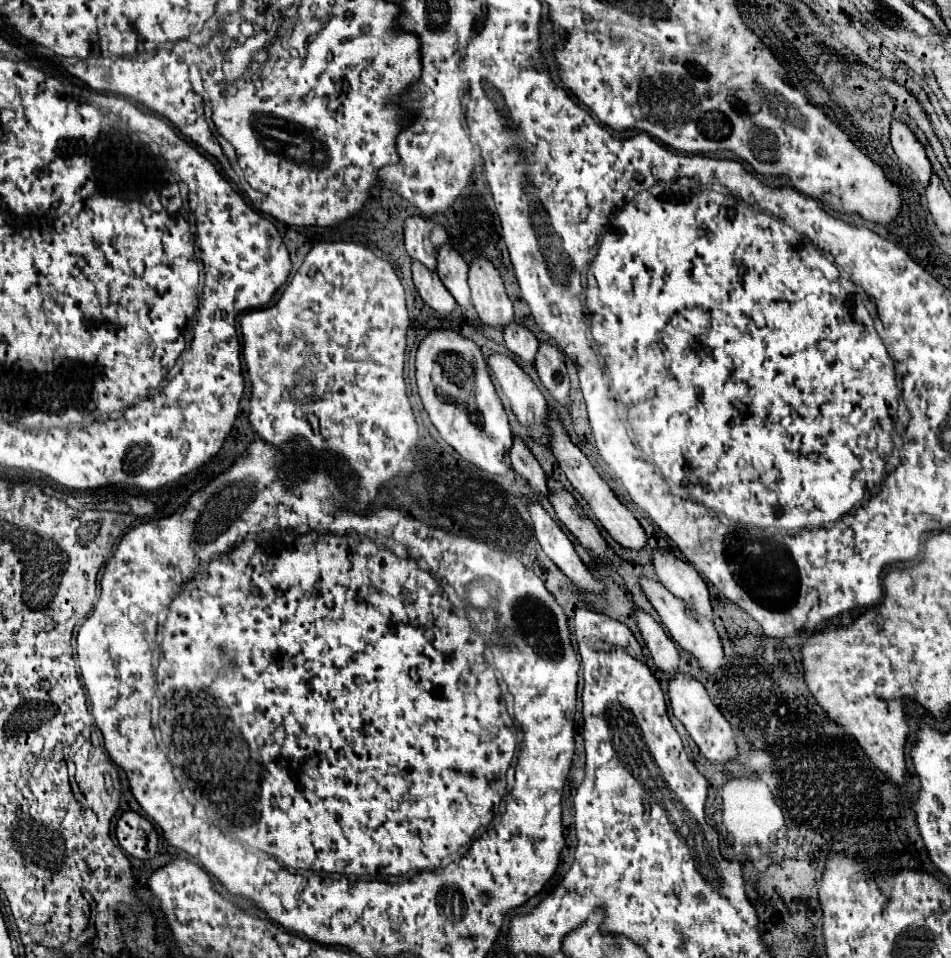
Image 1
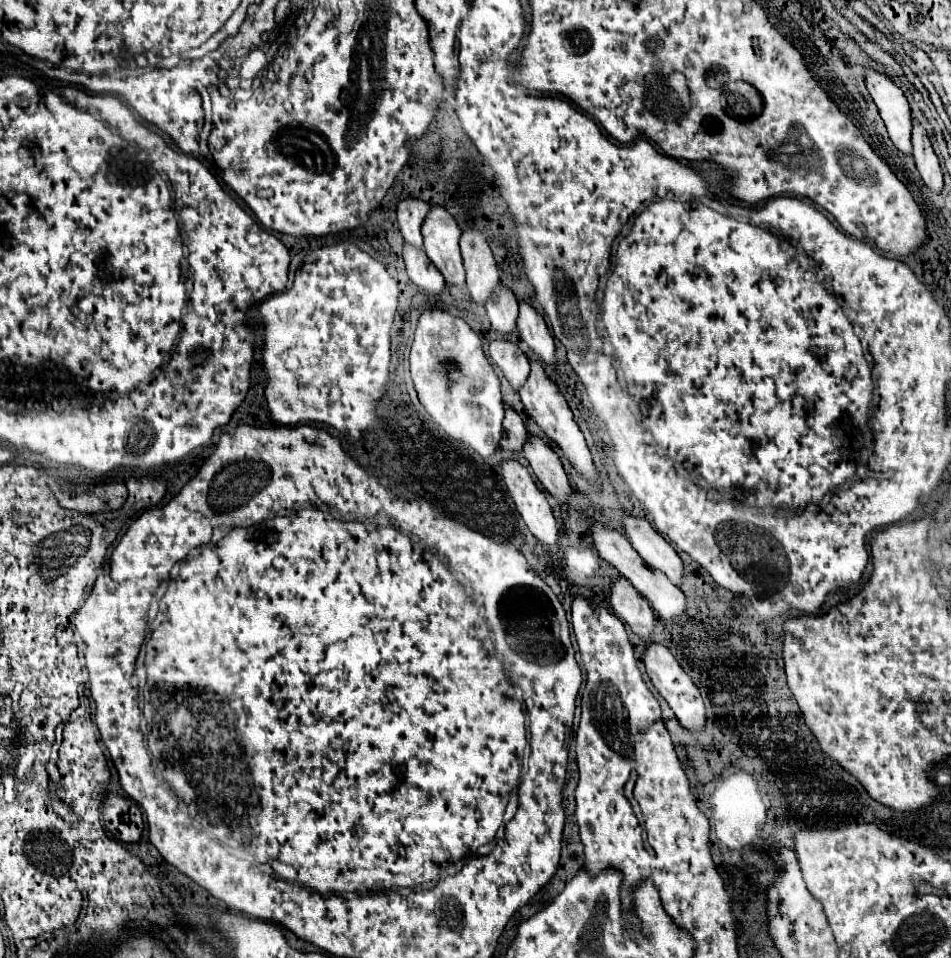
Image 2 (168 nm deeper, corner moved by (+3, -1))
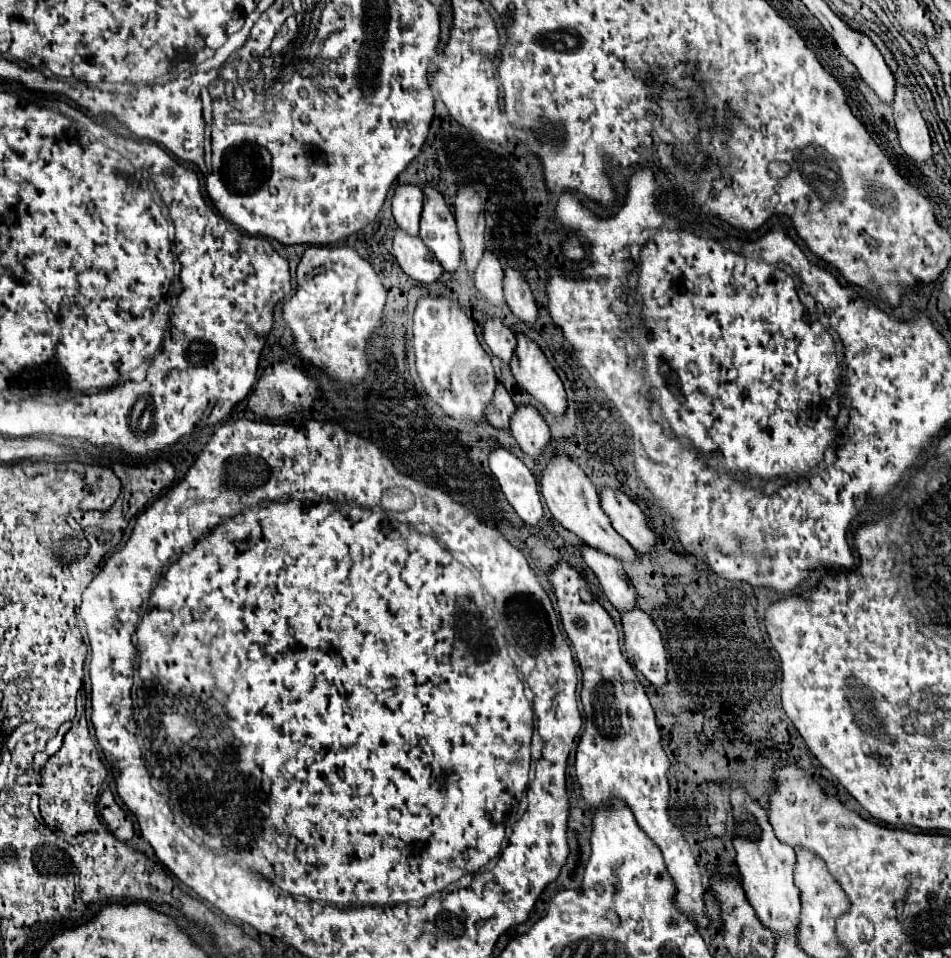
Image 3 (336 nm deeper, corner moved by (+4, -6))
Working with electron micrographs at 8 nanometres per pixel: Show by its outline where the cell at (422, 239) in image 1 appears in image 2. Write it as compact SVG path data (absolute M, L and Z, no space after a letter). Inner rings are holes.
M407 198L397 204L397 222L399 222L399 230L403 234L403 240L419 250L423 250L421 226L423 226L429 210L431 210L429 204L415 200L415 198Z

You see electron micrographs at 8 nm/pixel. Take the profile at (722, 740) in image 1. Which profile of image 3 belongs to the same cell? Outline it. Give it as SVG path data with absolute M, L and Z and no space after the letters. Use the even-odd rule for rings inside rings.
M640 607L622 613L624 649L634 667L656 687L666 683L666 649L654 621Z

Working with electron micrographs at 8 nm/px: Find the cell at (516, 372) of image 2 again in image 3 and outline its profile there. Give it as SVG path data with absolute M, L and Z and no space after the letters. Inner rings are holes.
M486 315L484 319L484 341L492 349L496 357L500 357L504 363L510 363L512 353L516 349L516 335L514 331L500 319Z

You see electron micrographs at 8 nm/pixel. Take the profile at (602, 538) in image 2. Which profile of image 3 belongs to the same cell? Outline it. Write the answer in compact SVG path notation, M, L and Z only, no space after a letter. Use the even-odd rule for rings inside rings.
M556 453L546 463L546 467L542 469L542 475L540 475L540 493L542 493L544 501L546 501L552 517L556 521L560 521L566 529L570 529L572 533L576 533L586 545L596 547L600 551L606 551L608 555L612 555L612 557L616 557L616 559L620 559L624 563L634 561L634 549L610 525L610 519L606 517L606 513L600 507L600 497L598 497L596 487L590 481L590 477L566 453Z

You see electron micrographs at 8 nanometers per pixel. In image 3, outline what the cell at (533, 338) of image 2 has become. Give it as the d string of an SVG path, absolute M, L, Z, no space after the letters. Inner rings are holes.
M504 267L504 297L512 313L524 321L524 323L534 323L538 309L536 301L532 295L532 289L522 273L518 273L512 267Z

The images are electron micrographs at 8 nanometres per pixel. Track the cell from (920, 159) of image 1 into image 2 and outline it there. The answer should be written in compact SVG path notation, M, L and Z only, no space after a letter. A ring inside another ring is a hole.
M867 72L867 90L875 100L879 114L885 122L891 142L899 152L911 156L911 110L903 92L885 76L877 72Z

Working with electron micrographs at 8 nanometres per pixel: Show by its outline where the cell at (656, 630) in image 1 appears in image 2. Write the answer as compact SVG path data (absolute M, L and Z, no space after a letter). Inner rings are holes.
M621 578L611 586L611 606L615 614L641 638L649 640L655 630L655 616L649 602L637 594L629 580Z

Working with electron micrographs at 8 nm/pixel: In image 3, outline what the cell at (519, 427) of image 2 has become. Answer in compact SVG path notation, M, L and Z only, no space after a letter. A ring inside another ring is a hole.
M502 383L496 385L496 391L494 391L494 399L492 399L492 407L488 407L488 415L486 419L496 427L496 429L502 429L502 431L510 431L510 415L514 413L516 405L514 401L510 399L506 387Z

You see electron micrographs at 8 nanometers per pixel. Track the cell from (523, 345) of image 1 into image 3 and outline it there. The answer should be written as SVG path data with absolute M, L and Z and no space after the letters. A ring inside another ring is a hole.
M486 249L484 259L480 259L476 271L474 271L474 283L476 289L494 305L502 305L504 303L504 295L502 295L502 265L496 259L496 255L492 255L492 251Z

